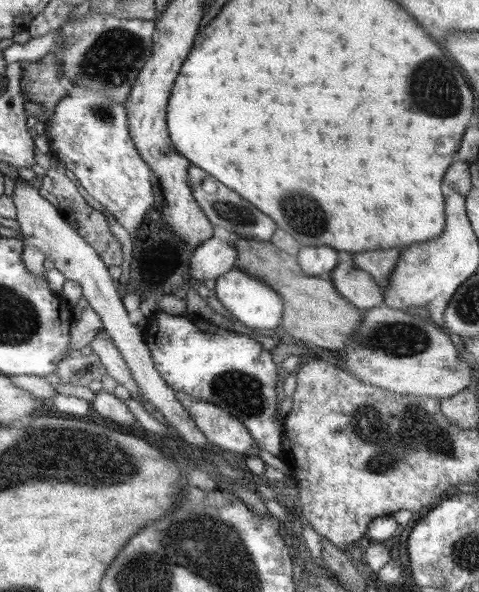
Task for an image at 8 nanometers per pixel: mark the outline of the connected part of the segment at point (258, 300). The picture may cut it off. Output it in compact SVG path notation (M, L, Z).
M234 267L229 273L222 274L215 281L213 292L215 292L217 300L247 329L281 331L285 302L283 302L283 297L266 282L261 281L259 277L243 272L239 267Z

